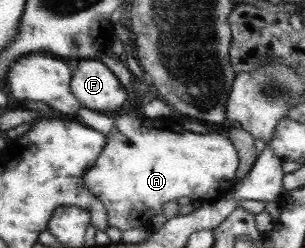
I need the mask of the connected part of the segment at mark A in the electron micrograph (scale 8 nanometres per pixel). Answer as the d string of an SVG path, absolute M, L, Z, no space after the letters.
M131 112L115 118L113 131L107 134L103 149L83 173L83 188L89 190L89 194L103 204L109 226L114 226L120 232L137 226L149 229L151 219L161 214L161 206L165 202L176 201L183 196L199 202L212 202L228 196L236 182L237 166L235 147L221 134L215 131L206 134L195 133L181 128L181 124L170 117L149 119L143 118L137 112Z

